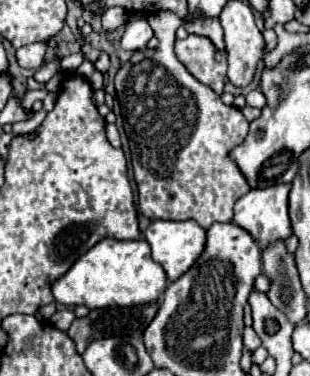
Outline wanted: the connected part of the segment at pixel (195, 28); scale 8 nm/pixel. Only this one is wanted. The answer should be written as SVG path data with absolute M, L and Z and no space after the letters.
M199 19L195 23L185 23L185 29L191 35L201 35L211 39L215 49L223 51L223 29L219 25L219 19Z

